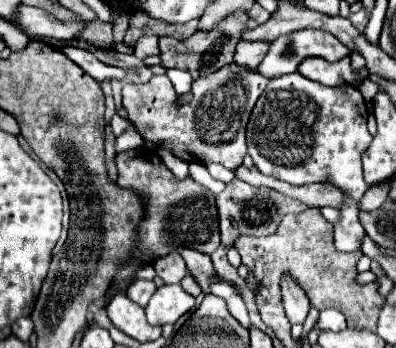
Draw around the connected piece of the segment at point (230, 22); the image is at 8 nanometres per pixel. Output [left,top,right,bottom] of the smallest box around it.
[159,17,247,79]

